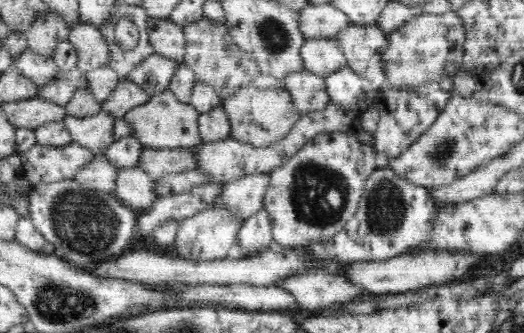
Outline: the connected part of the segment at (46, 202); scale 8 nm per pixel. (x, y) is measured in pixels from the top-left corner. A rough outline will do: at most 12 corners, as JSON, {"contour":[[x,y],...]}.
{"contour":[[75,180],[30,190],[35,229],[74,267],[137,241],[138,212]]}

